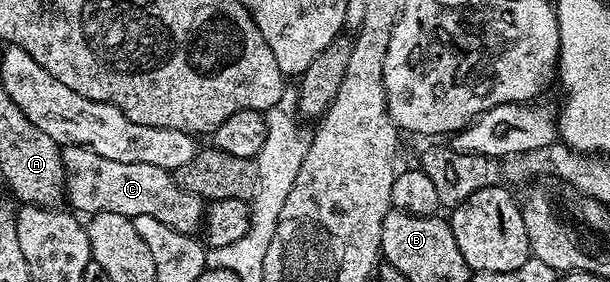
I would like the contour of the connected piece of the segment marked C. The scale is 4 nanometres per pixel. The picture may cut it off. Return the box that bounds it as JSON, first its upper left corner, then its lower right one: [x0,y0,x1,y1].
[63,144,205,232]

